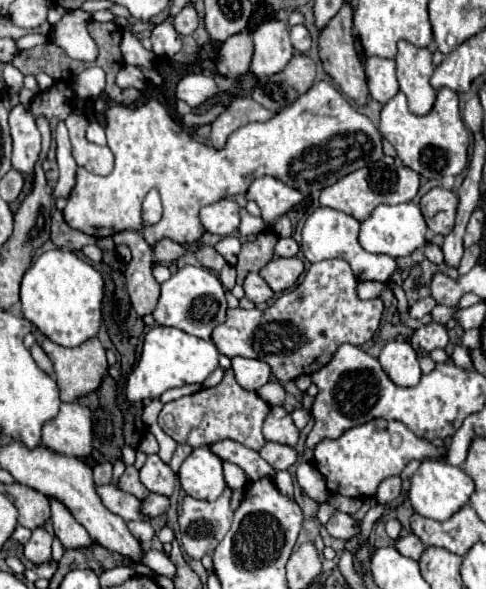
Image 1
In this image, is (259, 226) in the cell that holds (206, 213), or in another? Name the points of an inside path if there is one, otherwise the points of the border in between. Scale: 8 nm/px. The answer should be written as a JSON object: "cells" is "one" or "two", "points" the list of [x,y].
{"cells":"two","points":[[236,199],[240,206],[241,219],[240,226],[238,227],[237,231]]}

